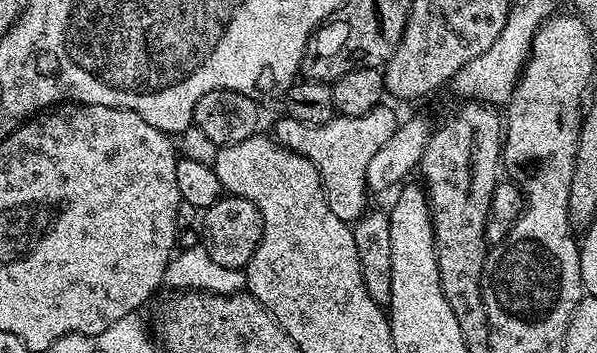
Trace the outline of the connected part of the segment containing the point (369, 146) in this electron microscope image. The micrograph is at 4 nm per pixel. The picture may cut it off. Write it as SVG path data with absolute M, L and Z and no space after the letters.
M382 105L359 117L342 115L322 127L308 127L299 121L282 117L277 123L275 137L278 142L307 157L321 172L325 184L325 196L329 198L331 213L346 221L356 221L365 214L365 174L371 159L383 148L387 139L398 131L399 118L388 105Z

